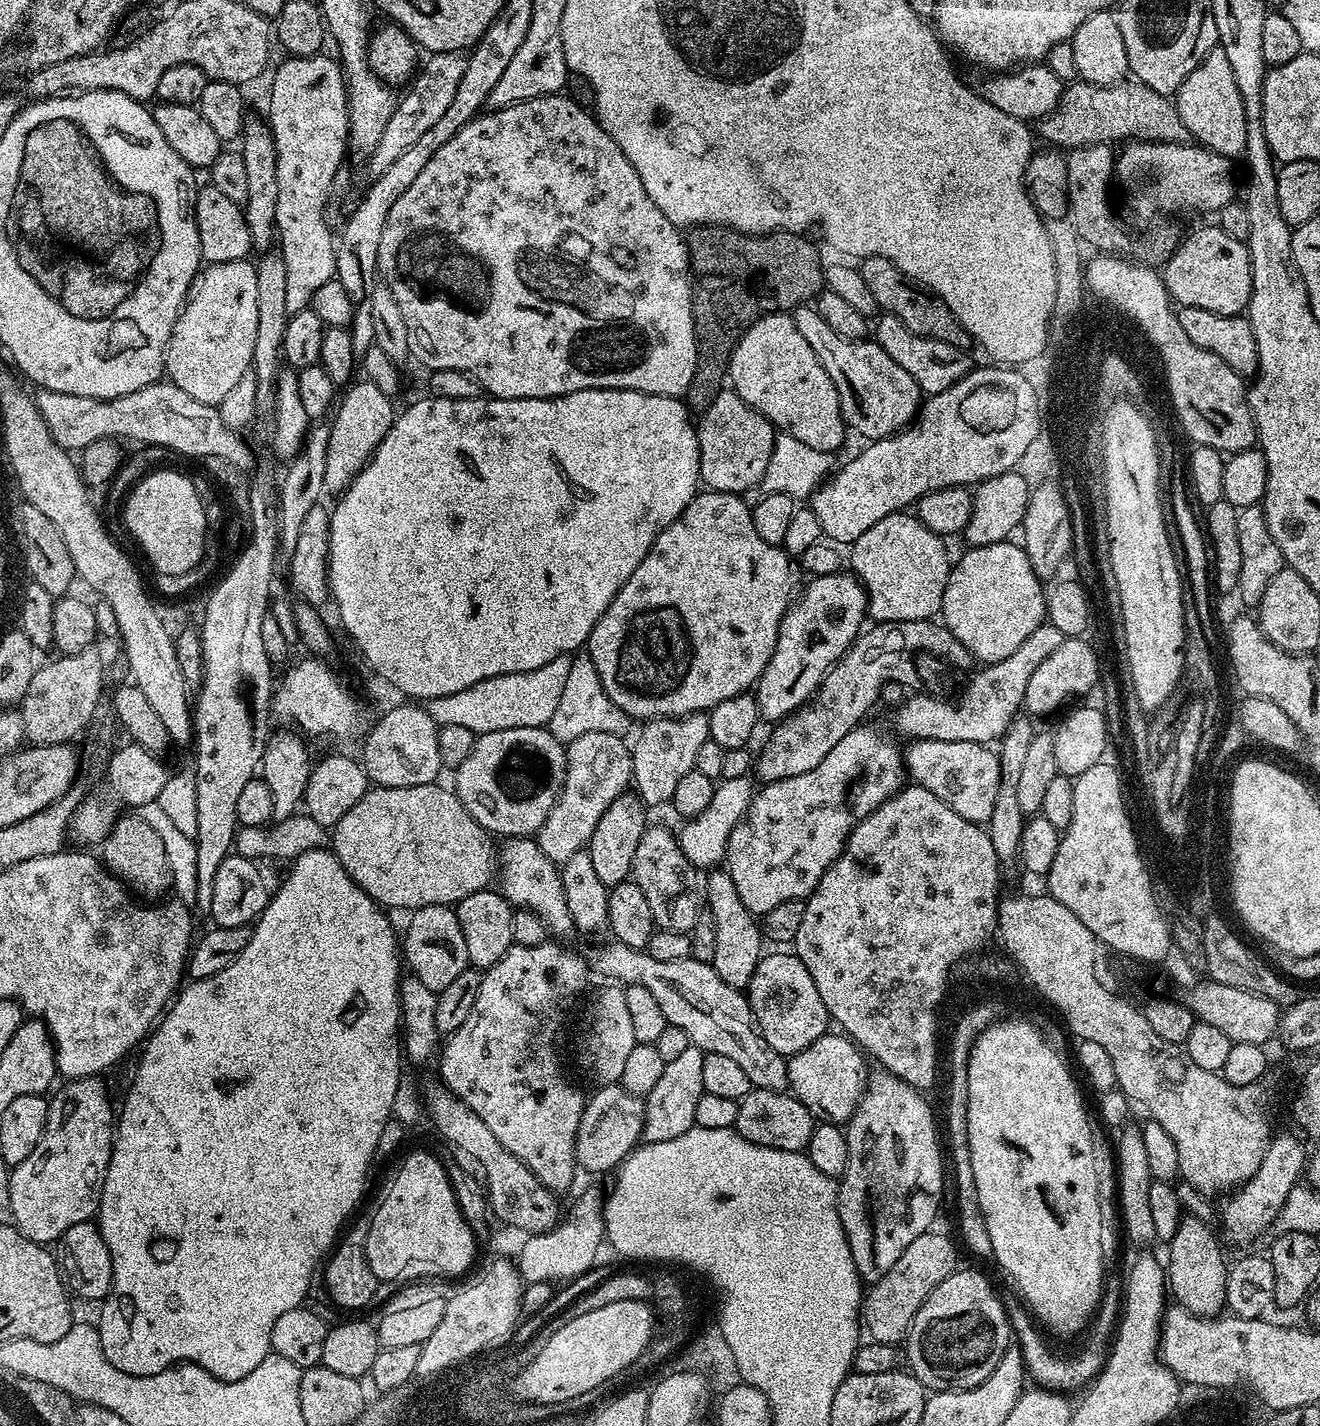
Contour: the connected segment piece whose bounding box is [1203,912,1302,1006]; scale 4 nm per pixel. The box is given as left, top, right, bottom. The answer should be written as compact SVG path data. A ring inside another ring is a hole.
M1207 913L1203 919L1203 940L1205 944L1204 967L1207 979L1222 982L1222 986L1238 986L1238 990L1250 990L1250 994L1262 994L1270 1002L1287 1006L1299 1000L1302 992L1293 981L1285 978L1275 967L1265 962L1248 948L1220 916Z

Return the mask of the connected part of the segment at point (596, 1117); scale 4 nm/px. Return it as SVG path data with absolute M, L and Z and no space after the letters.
M620 1083L605 1084L587 1097L584 1113L578 1122L576 1162L588 1172L608 1172L620 1165L636 1151L644 1135L644 1100L630 1094Z

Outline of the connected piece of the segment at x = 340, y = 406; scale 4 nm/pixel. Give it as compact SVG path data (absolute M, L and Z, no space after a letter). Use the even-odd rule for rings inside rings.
M367 378L358 380L349 383L343 389L335 405L334 415L328 424L326 478L324 479L324 491L328 494L343 493L344 489L352 483L355 476L364 469L368 459L376 453L382 438L386 438L394 419L393 397L382 394L382 390L378 390L378 386L374 386L374 382L370 382Z

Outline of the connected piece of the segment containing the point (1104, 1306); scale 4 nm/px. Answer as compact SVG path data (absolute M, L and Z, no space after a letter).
M1109 1271L1104 1278L1104 1290L1100 1296L1100 1305L1081 1337L1080 1348L1068 1356L1062 1356L1050 1348L1044 1338L1045 1333L1038 1327L1032 1313L1022 1303L1021 1297L1012 1290L1006 1294L1003 1293L1002 1299L1008 1313L1008 1325L1012 1328L1012 1336L1020 1349L1024 1359L1024 1367L1031 1383L1045 1391L1059 1391L1064 1394L1070 1394L1072 1390L1080 1387L1080 1389L1087 1387L1104 1369L1122 1312L1123 1297L1123 1275Z

